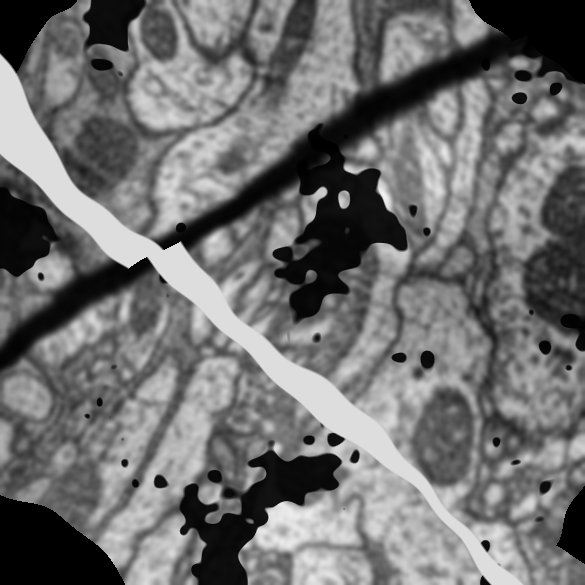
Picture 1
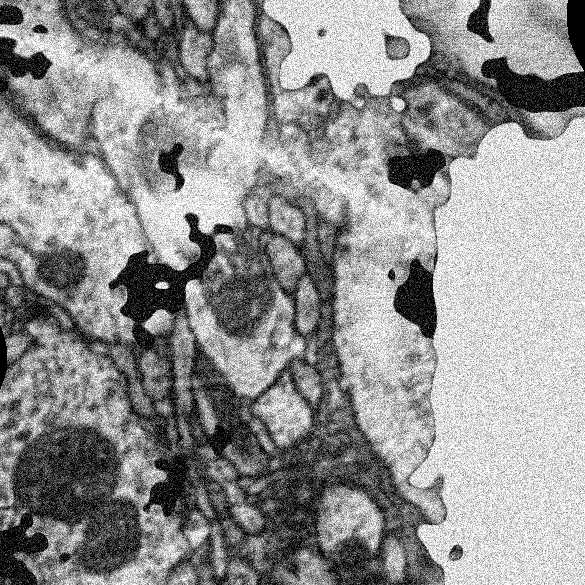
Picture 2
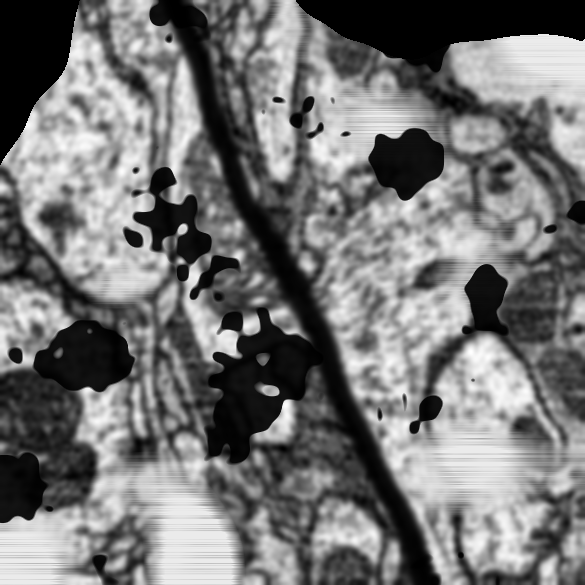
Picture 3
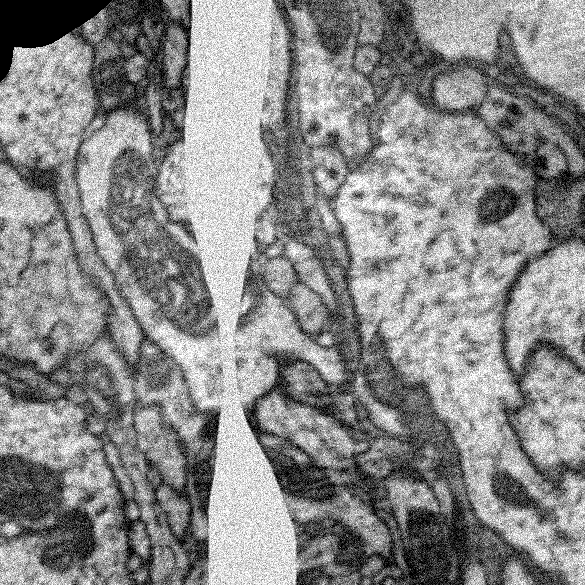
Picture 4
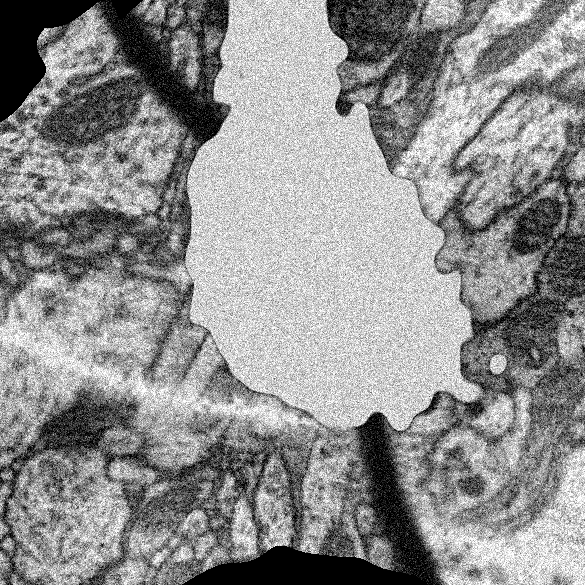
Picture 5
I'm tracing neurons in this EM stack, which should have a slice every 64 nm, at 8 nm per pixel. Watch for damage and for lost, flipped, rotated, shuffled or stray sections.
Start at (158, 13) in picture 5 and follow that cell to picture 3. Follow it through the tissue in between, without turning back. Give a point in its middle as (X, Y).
(116, 565)

